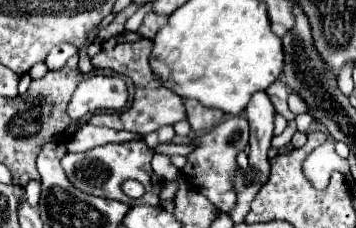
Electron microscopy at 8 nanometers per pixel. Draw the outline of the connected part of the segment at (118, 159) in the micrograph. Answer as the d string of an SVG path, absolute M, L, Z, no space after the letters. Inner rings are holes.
M136 139L136 141L126 141L126 143L108 143L102 147L94 147L86 153L68 153L62 159L62 167L68 175L68 179L72 181L72 185L84 193L104 197L104 199L116 199L126 205L142 205L142 203L158 205L162 179L150 167L152 155L154 153L148 149L148 145L142 139ZM128 179L140 181L144 185L146 191L140 199L132 199L122 191L122 183Z

